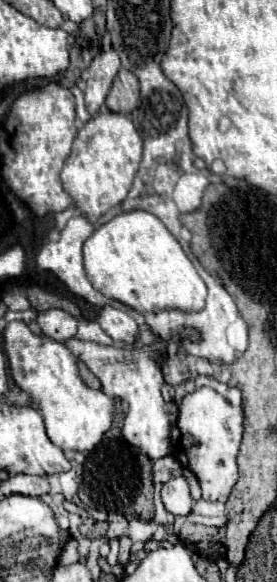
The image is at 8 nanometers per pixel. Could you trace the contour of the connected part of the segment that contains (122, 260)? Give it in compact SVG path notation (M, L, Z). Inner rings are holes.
M198 208L197 211L181 215L179 217L183 228L181 228L181 238L185 242L189 242L189 250L185 252L181 248L181 244L177 242L177 238L165 228L165 224L153 216L147 210L131 210L131 212L121 212L117 214L113 220L109 220L107 224L103 224L101 228L97 228L87 242L83 244L83 256L85 256L85 272L89 282L93 282L93 286L97 286L97 290L101 290L101 294L105 294L111 300L123 302L125 306L137 310L137 312L161 312L167 308L179 308L179 310L201 310L207 304L207 284L201 280L201 276L197 274L195 264L201 260L193 254L191 244L193 244L193 230L197 224L205 224L205 228L209 230L208 216L206 208Z

